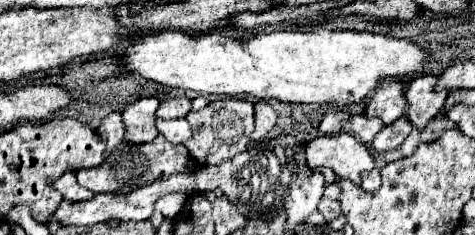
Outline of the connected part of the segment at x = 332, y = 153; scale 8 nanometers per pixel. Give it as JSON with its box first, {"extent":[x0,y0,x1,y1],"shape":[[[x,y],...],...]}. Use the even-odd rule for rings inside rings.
{"extent":[306,132,374,184],"shape":[[[340,132],[334,136],[320,136],[306,146],[308,168],[328,166],[340,178],[360,184],[360,174],[372,170],[374,158],[366,144],[358,142],[352,134]]]}

